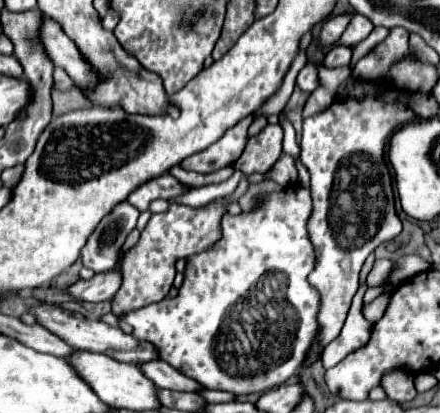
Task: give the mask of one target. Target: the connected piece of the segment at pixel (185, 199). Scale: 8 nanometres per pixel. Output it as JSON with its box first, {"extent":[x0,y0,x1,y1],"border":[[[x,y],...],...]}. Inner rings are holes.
{"extent":[170,171,242,207],"border":[[[236,171],[228,181],[224,183],[218,183],[218,185],[204,185],[204,187],[196,187],[196,189],[190,189],[188,193],[182,193],[174,199],[170,199],[172,203],[178,203],[178,205],[188,205],[188,207],[204,207],[208,205],[214,197],[226,197],[230,193],[234,193],[234,189],[238,187],[242,179],[242,173]]]}

